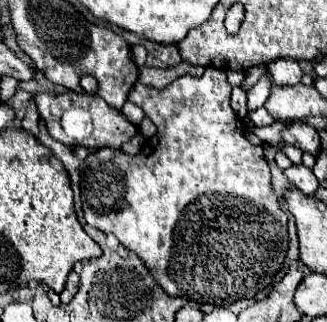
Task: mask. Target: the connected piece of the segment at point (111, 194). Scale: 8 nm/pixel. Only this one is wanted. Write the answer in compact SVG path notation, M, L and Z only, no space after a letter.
M208 67L206 73L202 77L194 77L194 75L182 75L176 81L172 81L166 89L156 91L152 87L140 85L136 83L128 95L128 99L132 103L136 103L138 107L144 109L146 117L152 119L152 123L156 125L156 135L152 139L148 139L142 147L144 153L136 153L136 155L128 155L122 153L120 149L114 151L110 147L92 151L84 163L82 163L82 209L84 209L84 219L88 225L104 231L104 233L112 233L120 239L120 243L124 247L128 247L130 251L134 251L148 267L150 275L154 275L154 279L158 279L160 287L168 293L168 295L180 295L180 297L188 297L196 303L214 303L214 305L228 305L240 299L254 299L254 295L264 289L266 285L272 283L274 275L280 271L284 257L286 257L286 249L288 249L288 217L286 213L280 209L278 197L272 191L270 185L270 169L268 163L264 159L264 151L262 151L262 141L236 117L236 113L230 107L230 91L232 85L226 79L226 73L222 69L216 67Z

